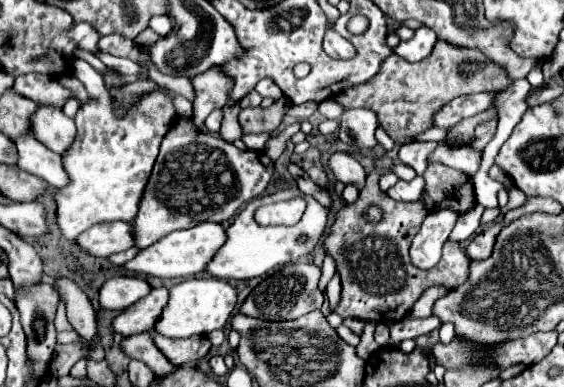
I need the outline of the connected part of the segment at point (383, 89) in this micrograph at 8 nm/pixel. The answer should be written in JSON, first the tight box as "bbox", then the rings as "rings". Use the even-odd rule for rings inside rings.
{"bbox":[335,40,513,146],"rings":[[[437,40],[433,52],[417,64],[405,62],[397,54],[391,54],[383,62],[375,78],[355,88],[343,90],[343,94],[337,94],[335,100],[345,110],[349,108],[373,110],[379,118],[379,124],[391,136],[391,140],[403,146],[413,142],[421,132],[429,130],[433,126],[433,116],[453,98],[475,94],[475,92],[505,90],[507,86],[511,86],[511,82],[513,80],[507,76],[503,66],[491,62],[491,58],[485,56],[481,50],[461,48],[445,40]]]}

